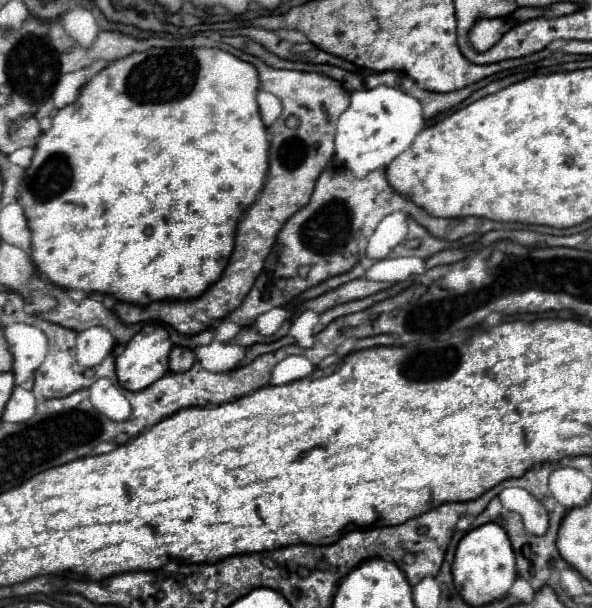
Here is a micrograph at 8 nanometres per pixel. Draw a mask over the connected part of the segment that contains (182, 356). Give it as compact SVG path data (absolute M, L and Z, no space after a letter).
M174 347L170 353L170 371L180 373L180 371L188 371L196 361L196 353L194 349L188 347Z

